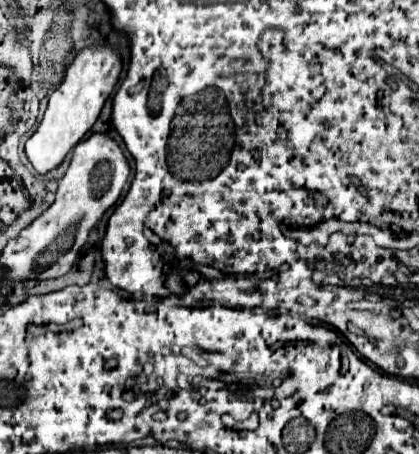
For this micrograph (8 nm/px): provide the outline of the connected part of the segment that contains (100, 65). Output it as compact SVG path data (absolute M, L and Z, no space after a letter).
M95 45L77 53L75 61L69 65L65 81L51 93L47 111L41 125L25 143L25 155L39 175L55 171L69 151L85 137L85 133L95 125L105 101L113 93L121 73L121 59L111 45Z

